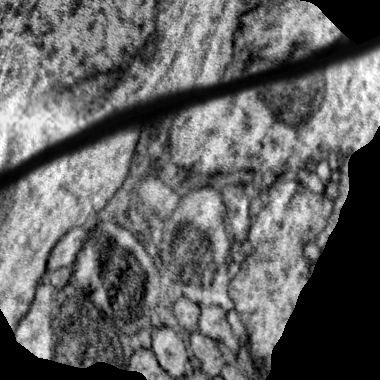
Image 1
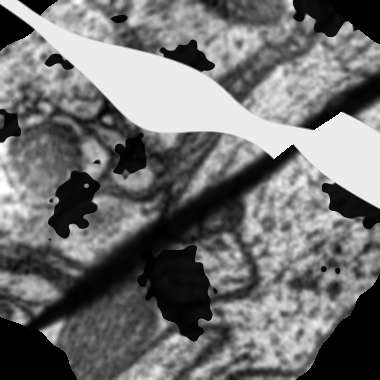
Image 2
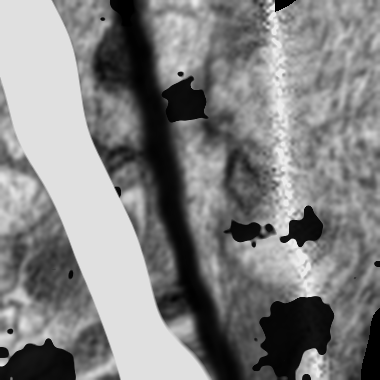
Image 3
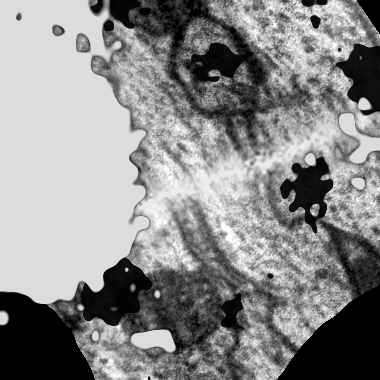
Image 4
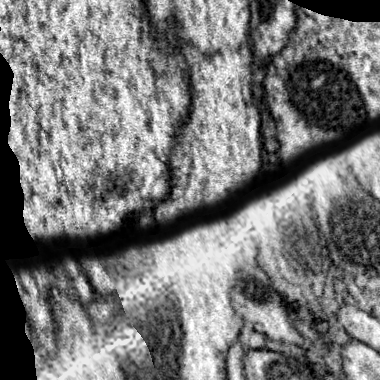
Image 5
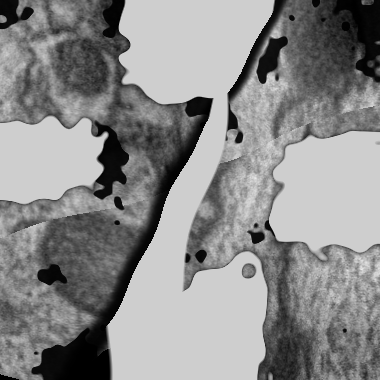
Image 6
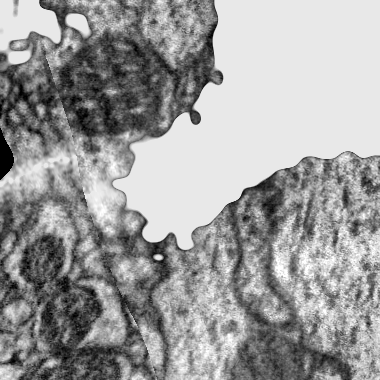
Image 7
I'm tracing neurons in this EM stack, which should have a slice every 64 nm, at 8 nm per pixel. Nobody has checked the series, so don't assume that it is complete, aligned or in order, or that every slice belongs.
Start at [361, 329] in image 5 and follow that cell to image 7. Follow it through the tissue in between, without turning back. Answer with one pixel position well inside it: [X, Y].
[1, 348]

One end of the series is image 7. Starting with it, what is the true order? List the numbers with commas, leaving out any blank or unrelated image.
7, 6, 1, 4, 3, 2, 5

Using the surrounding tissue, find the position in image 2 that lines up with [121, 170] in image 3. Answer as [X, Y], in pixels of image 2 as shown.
[102, 128]

